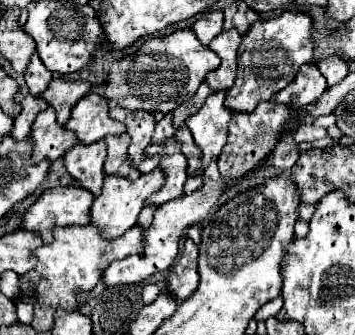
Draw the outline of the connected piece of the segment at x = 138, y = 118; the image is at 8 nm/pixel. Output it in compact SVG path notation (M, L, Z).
M110 105L110 117L122 121L128 127L128 135L132 137L132 143L128 147L128 155L134 161L134 165L146 173L146 171L154 171L160 165L160 155L152 155L150 159L144 155L144 149L150 145L152 141L152 133L156 127L156 119L150 111L128 111L124 107L118 105Z

